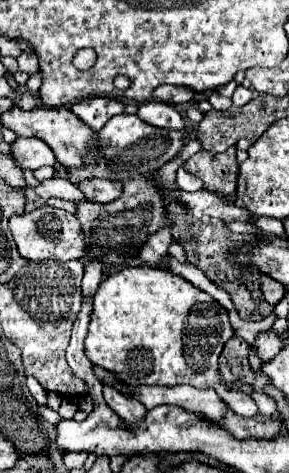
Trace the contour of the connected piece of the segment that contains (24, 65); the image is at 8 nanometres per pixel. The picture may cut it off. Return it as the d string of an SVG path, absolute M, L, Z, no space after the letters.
M21 52L21 56L17 58L19 60L19 70L23 70L23 72L27 72L27 74L35 74L35 72L39 71L39 62L38 57L35 53L26 53Z

